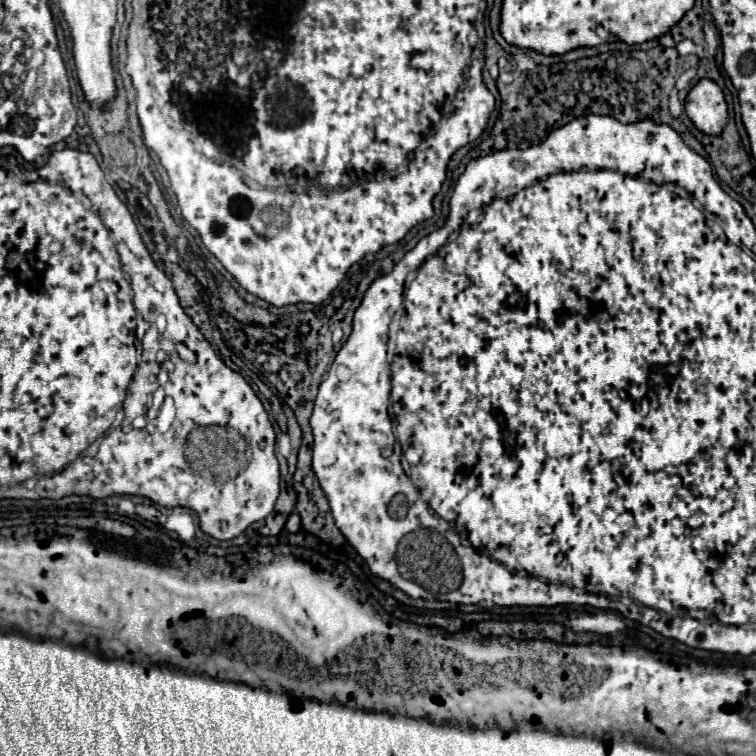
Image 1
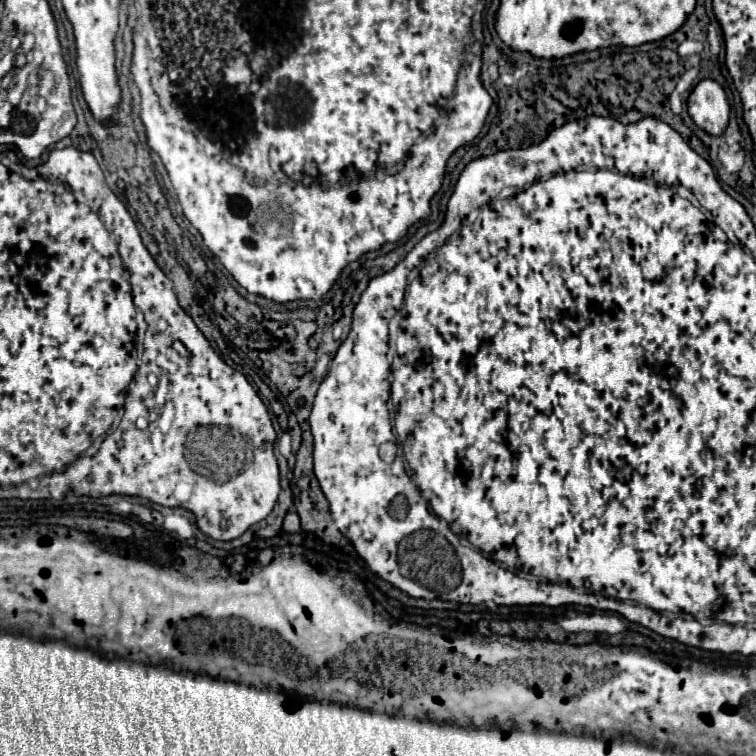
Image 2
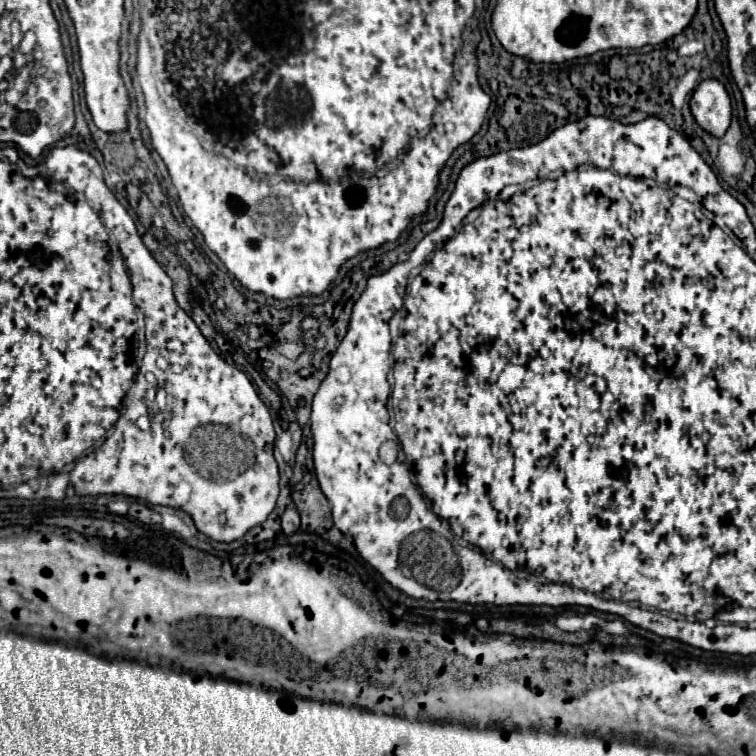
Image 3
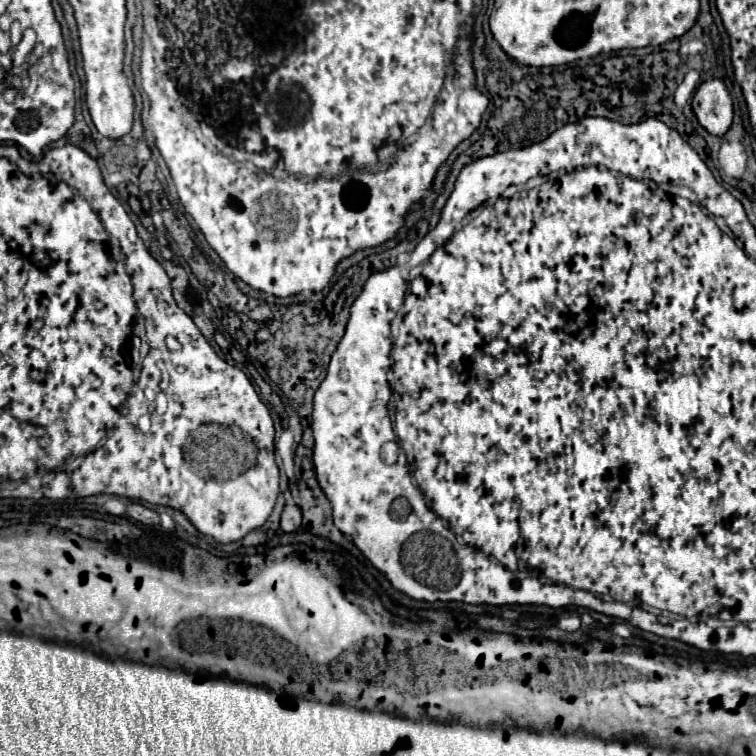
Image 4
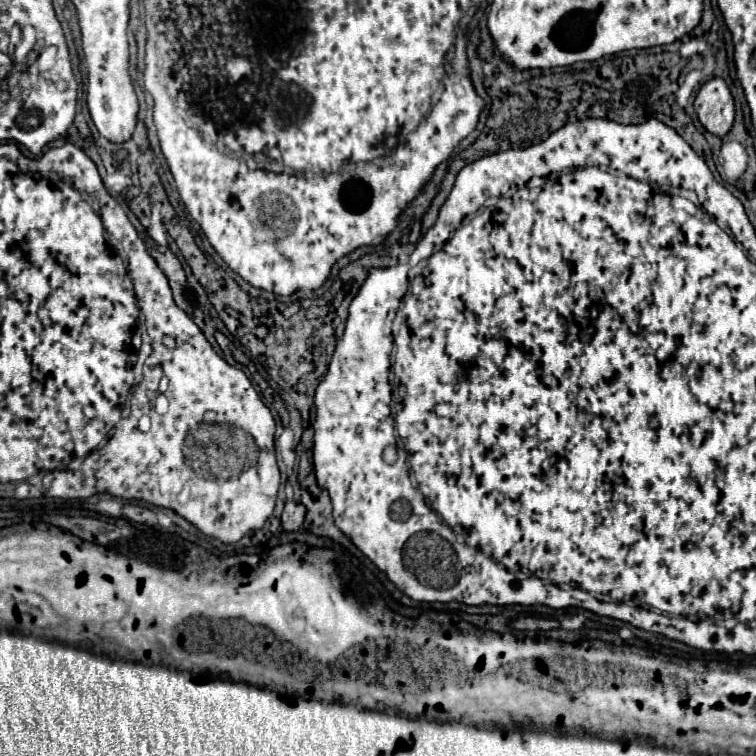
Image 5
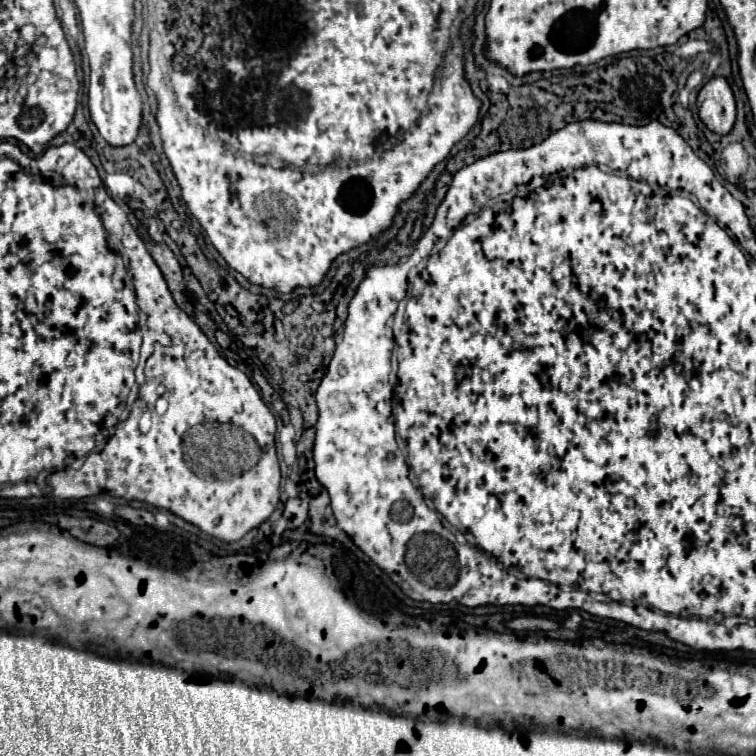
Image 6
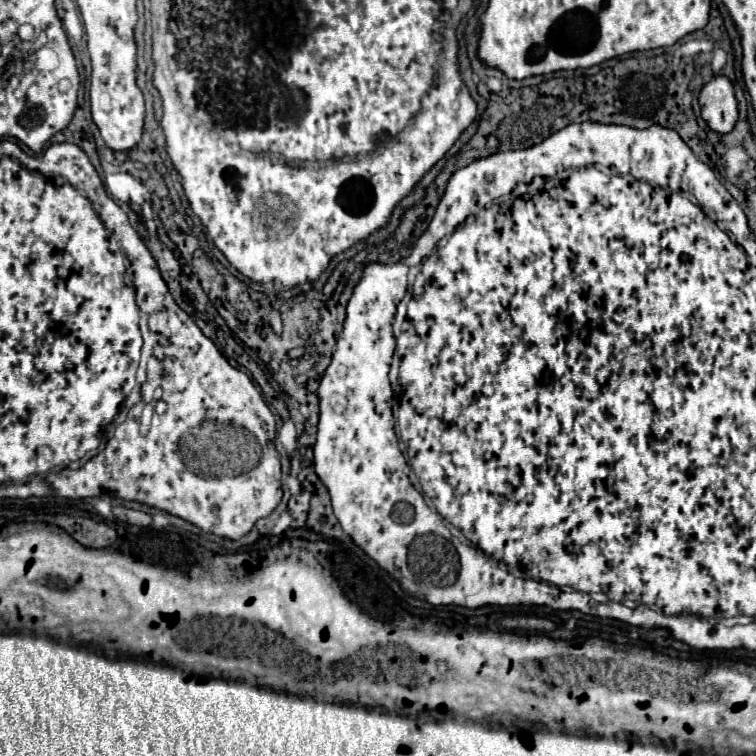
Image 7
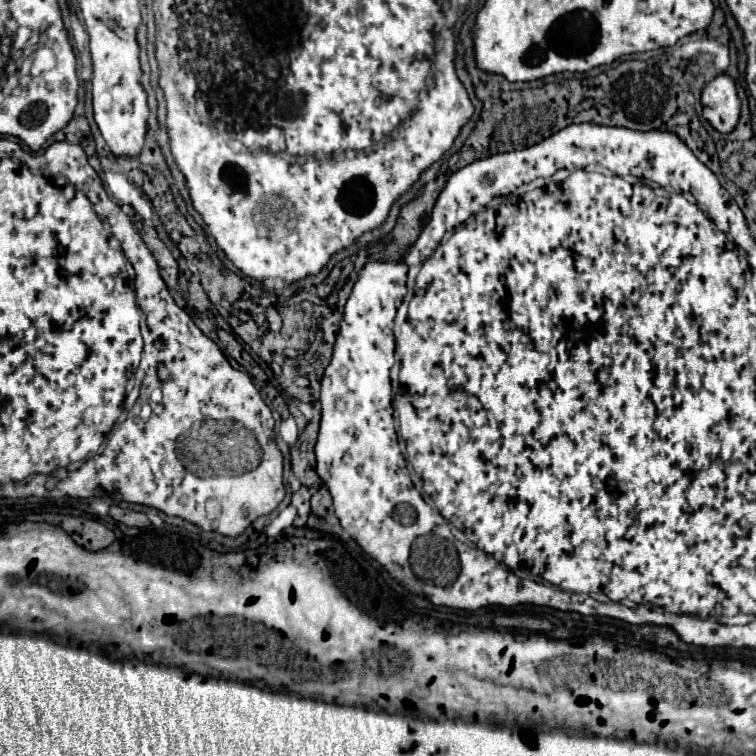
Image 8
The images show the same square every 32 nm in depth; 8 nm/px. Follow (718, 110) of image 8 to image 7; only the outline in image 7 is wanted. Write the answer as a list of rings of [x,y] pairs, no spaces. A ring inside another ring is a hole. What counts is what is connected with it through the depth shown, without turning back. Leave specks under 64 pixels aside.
[[[726,76],[712,78],[700,92],[702,118],[720,134],[728,134],[738,120],[738,100],[734,86]]]

